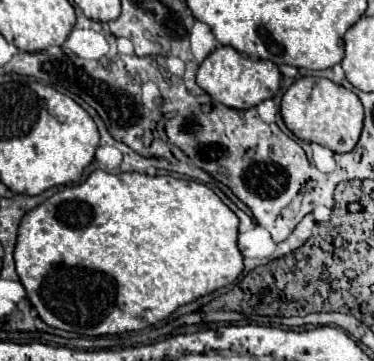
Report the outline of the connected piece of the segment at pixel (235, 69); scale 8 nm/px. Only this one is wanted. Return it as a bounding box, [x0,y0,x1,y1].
[196,46,282,110]

